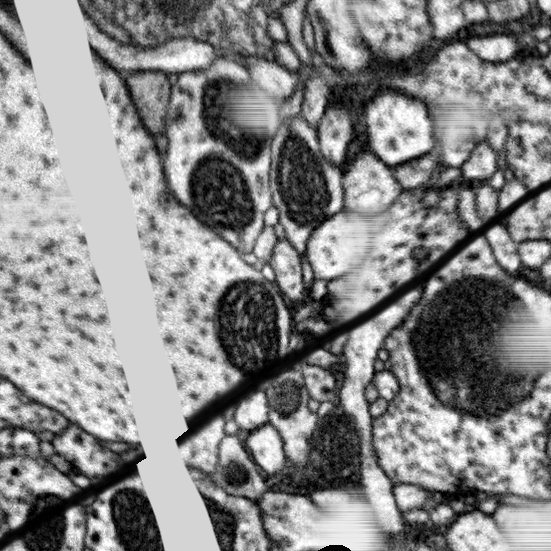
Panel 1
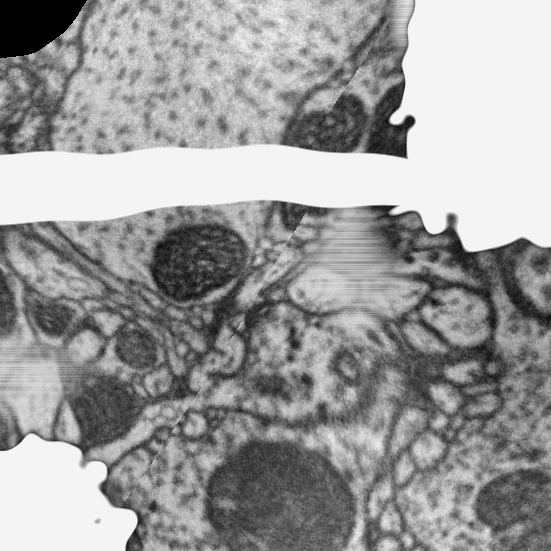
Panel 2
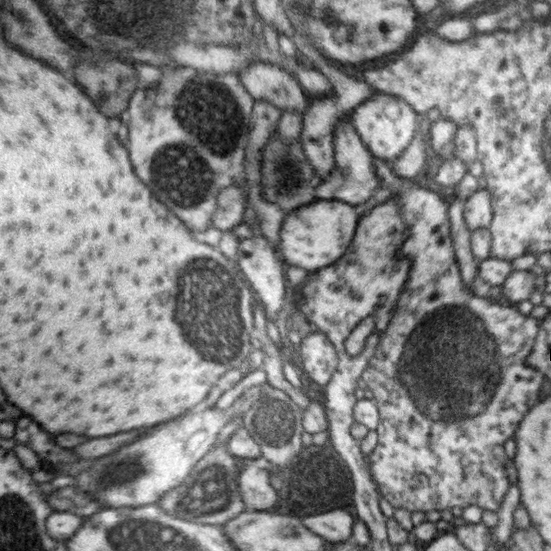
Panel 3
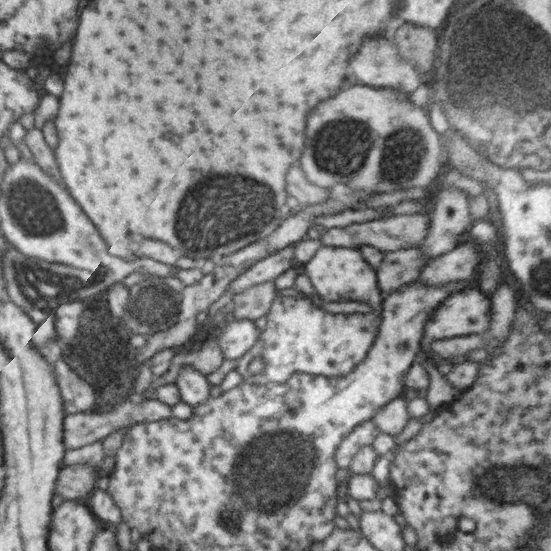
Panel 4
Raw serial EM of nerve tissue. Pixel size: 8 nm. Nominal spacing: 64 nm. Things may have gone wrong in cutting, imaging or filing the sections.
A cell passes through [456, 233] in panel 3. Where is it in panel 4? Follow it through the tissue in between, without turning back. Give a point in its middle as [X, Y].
[363, 436]

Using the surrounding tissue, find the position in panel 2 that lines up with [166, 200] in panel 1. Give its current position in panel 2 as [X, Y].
[295, 97]

